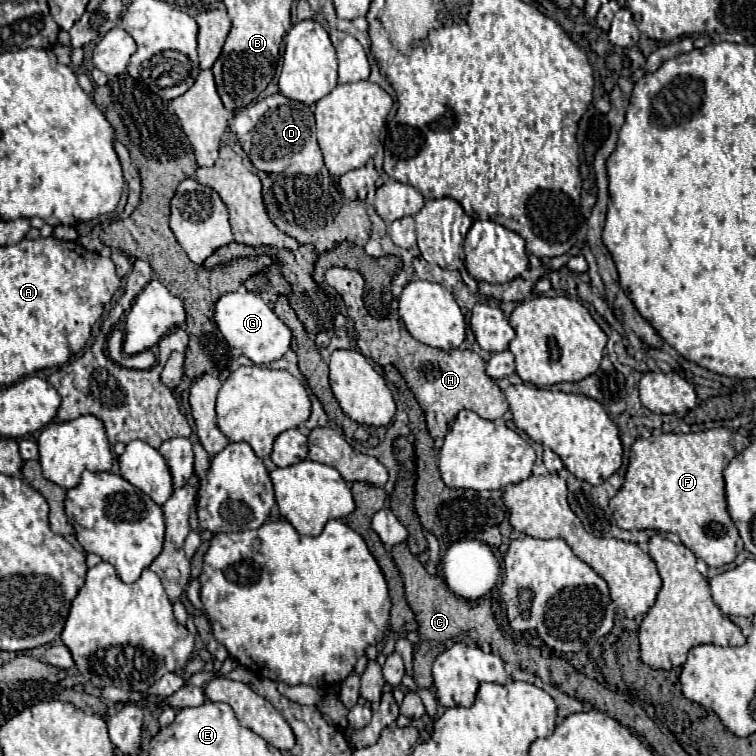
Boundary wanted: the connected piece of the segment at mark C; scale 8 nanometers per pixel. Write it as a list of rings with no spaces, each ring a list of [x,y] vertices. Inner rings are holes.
[[[406,542],[396,544],[392,548],[392,558],[394,564],[400,570],[400,576],[404,580],[404,592],[406,592],[406,600],[412,608],[412,612],[416,614],[418,620],[418,634],[420,634],[420,642],[414,648],[414,680],[418,686],[422,688],[430,688],[432,686],[432,664],[436,660],[438,654],[442,654],[446,648],[450,648],[456,642],[462,642],[464,634],[468,632],[468,628],[476,626],[476,630],[480,632],[480,642],[478,646],[486,652],[494,650],[496,644],[496,636],[498,636],[498,628],[494,624],[494,616],[492,616],[492,608],[490,608],[490,600],[482,598],[476,602],[464,600],[456,594],[450,592],[450,588],[446,586],[446,582],[438,576],[430,576],[424,566],[420,564],[420,560],[408,550]]]

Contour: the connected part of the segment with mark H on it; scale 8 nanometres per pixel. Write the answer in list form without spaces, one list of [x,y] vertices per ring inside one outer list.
[[[330,268],[326,272],[326,282],[330,286],[336,288],[336,292],[342,296],[342,300],[346,302],[346,308],[348,308],[348,316],[354,320],[354,328],[358,332],[358,348],[364,356],[370,356],[376,364],[394,364],[398,368],[398,372],[404,376],[408,388],[412,390],[412,394],[416,396],[420,408],[424,410],[424,418],[426,418],[426,426],[428,426],[428,432],[430,436],[434,438],[434,444],[440,448],[442,446],[442,440],[450,428],[450,422],[454,420],[454,416],[460,412],[460,410],[472,410],[476,412],[478,416],[486,418],[486,420],[496,420],[496,418],[502,418],[504,412],[508,410],[508,402],[502,394],[502,390],[496,386],[496,382],[486,374],[484,370],[484,360],[472,352],[472,350],[450,350],[450,352],[444,352],[440,348],[432,348],[432,346],[426,346],[418,340],[414,340],[410,336],[410,332],[406,330],[404,322],[402,320],[376,320],[368,314],[368,310],[364,308],[363,294],[364,294],[364,279],[356,270],[348,270],[348,268]]]

